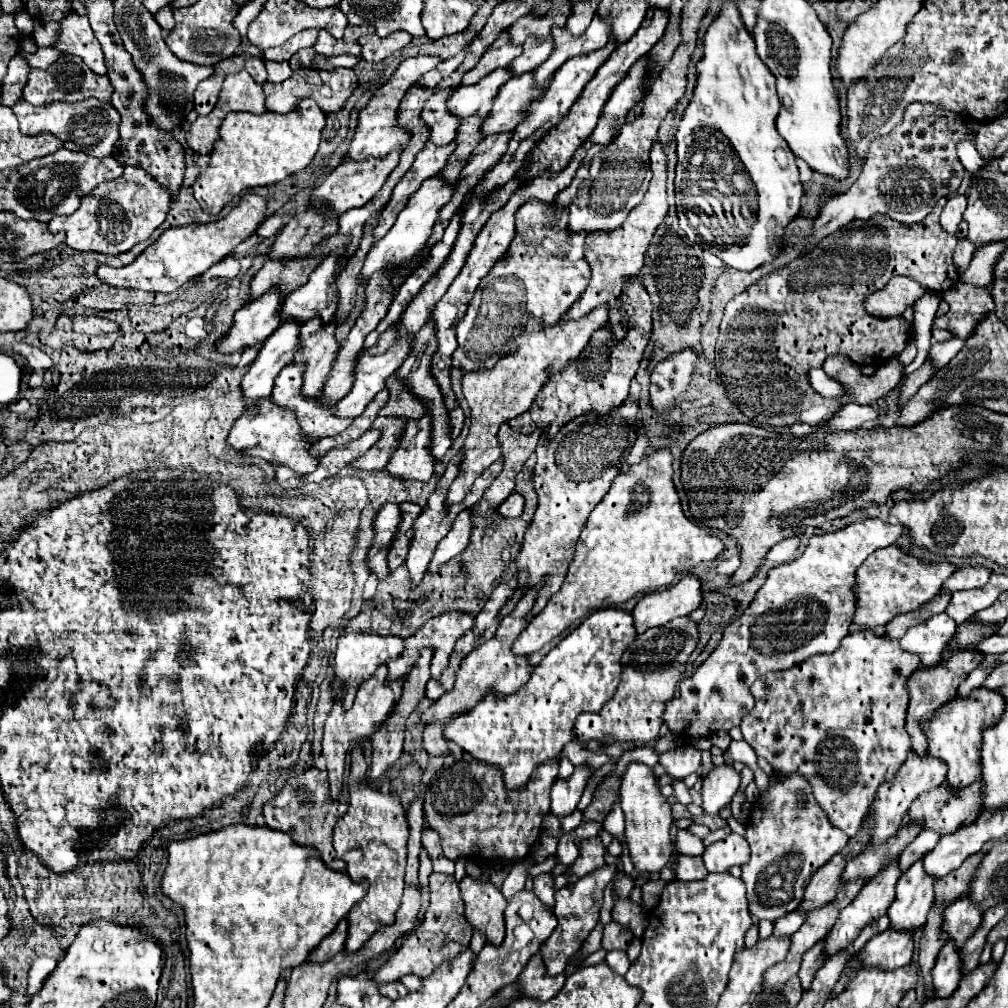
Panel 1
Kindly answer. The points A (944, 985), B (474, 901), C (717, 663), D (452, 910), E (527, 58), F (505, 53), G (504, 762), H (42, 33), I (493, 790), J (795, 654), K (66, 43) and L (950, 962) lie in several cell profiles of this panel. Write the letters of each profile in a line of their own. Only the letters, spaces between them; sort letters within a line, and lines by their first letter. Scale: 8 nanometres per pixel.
A L
B
C J
D
E
F
G
H
I
K

